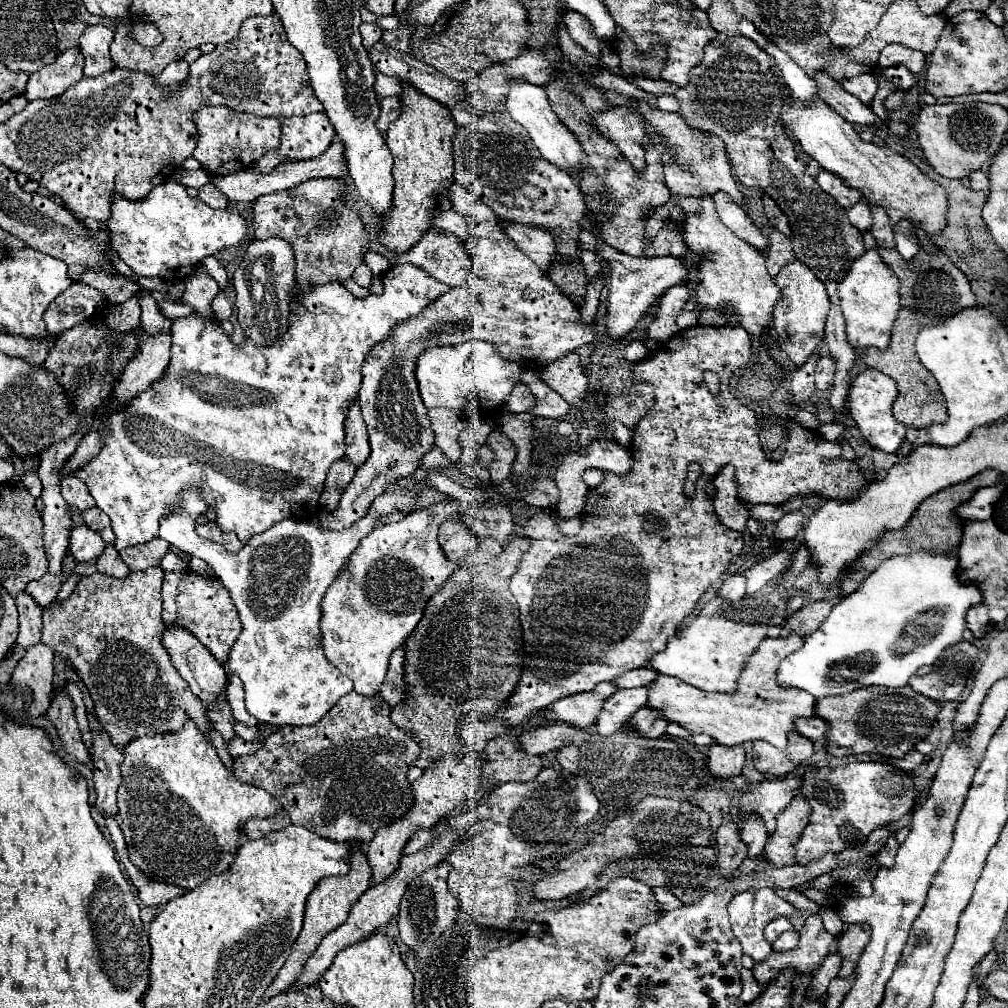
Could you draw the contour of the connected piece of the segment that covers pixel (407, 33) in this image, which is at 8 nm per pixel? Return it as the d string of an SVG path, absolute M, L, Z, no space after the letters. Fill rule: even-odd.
M399 27L395 31L385 31L383 43L387 43L389 47L395 47L395 49L401 49L405 53L411 53L411 49L409 49L411 35L413 35L413 29L409 29L409 27Z

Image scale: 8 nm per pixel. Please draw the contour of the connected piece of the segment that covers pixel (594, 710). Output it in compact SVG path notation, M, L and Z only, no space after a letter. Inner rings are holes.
M599 683L593 691L577 693L563 697L545 709L545 717L549 721L561 721L575 729L589 729L595 725L595 719L603 707L603 701L615 693L617 687L613 683Z

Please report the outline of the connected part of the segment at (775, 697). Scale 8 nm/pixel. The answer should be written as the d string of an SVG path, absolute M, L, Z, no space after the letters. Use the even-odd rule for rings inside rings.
M791 633L789 637L761 641L753 657L749 657L749 661L745 663L735 693L705 693L679 681L677 677L657 675L655 681L647 685L649 703L645 705L657 709L661 717L665 717L665 721L677 723L691 733L707 733L721 745L737 745L737 743L763 739L779 749L785 749L787 733L793 731L795 727L793 721L797 717L807 719L815 715L815 699L809 693L799 689L783 691L775 683L775 673L779 663L801 645L803 639L795 633Z

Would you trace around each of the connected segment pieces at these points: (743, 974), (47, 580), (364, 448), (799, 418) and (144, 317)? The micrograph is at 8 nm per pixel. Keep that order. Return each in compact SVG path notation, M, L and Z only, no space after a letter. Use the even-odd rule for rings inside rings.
M742 968L740 971L740 979L743 990L739 997L739 1003L741 1005L747 1005L755 997L759 997L759 993L763 991L763 988L755 981L752 969Z
M61 573L61 577L53 577L53 575L45 575L45 577L41 577L41 579L37 579L37 581L31 581L29 585L27 585L27 593L41 605L41 607L47 607L47 605L51 605L53 601L55 601L55 597L57 597L57 593L59 593L59 589L63 587L63 583L67 581L67 577L69 575L65 575L65 573Z
M353 399L353 405L349 405L345 415L345 443L347 443L345 459L351 461L355 467L361 467L369 457L371 449L369 449L369 437L357 399Z
M797 413L797 415L793 417L793 421L797 421L801 427L813 429L813 431L819 427L819 419L817 419L813 413Z
M135 293L135 297L137 297L139 307L141 307L141 327L147 333L157 333L161 329L169 329L171 327L171 319L167 319L167 317L163 317L159 313L159 307L153 301L151 295L147 295L147 293Z

